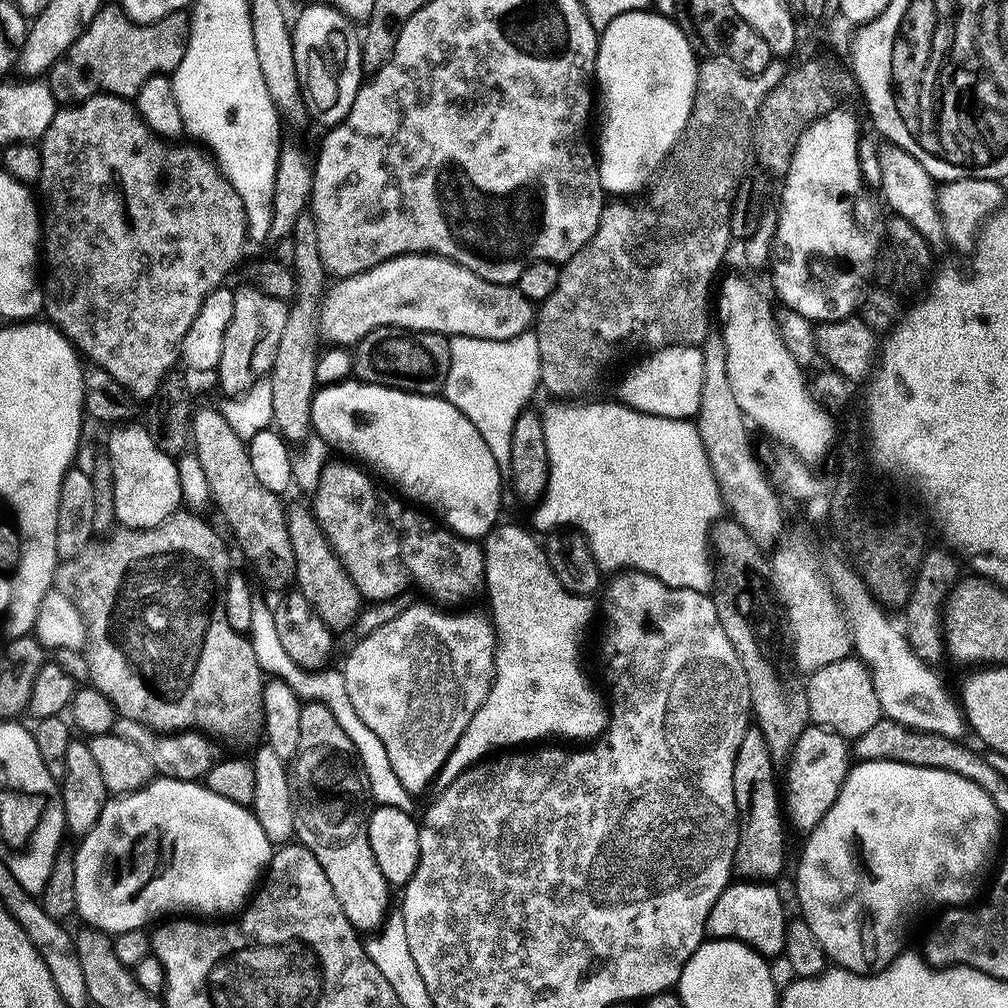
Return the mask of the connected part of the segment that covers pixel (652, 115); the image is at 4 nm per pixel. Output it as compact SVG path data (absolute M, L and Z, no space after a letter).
M655 11L647 12L631 12L630 14L622 14L618 19L612 20L603 29L600 37L600 57L596 63L596 84L598 92L604 95L604 129L600 132L600 140L598 136L598 159L600 161L600 177L602 178L602 186L605 193L612 198L632 198L635 192L643 193L649 187L651 181L656 179L657 172L663 168L669 156L676 149L676 143L684 136L686 126L692 117L694 110L694 102L696 101L696 91L701 82L700 64L696 60L696 52L692 49L693 41L690 39L689 33L679 28L678 25L664 14L657 14Z

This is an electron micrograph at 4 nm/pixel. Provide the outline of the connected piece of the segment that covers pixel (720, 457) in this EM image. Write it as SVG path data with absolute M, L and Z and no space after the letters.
M716 332L709 333L706 343L702 345L702 354L706 381L703 383L702 406L696 417L696 425L706 446L711 469L714 470L715 480L719 484L725 505L751 536L781 537L786 530L782 508L784 502L753 453L754 446L750 440L748 419L731 387L723 335Z

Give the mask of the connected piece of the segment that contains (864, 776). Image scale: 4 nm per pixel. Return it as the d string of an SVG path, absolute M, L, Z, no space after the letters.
M870 761L857 763L848 774L848 780L838 794L838 802L822 818L822 822L807 837L808 845L800 856L800 869L796 872L796 896L800 899L802 919L807 922L814 935L822 944L825 954L835 967L853 972L859 976L871 976L883 972L901 955L904 944L904 931L908 928L908 919L924 912L927 908L958 908L968 906L977 899L979 880L988 872L988 867L997 859L996 851L1000 848L1000 835L1004 832L1005 821L998 806L973 781L959 777L958 774L943 772L934 768L919 768L916 765L896 763L894 761Z

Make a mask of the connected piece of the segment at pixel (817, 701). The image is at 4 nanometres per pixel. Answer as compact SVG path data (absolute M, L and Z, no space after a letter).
M859 658L834 662L811 673L806 687L810 698L812 724L817 728L829 728L849 742L855 742L869 730L874 730L874 726L878 726L882 718L871 670Z

